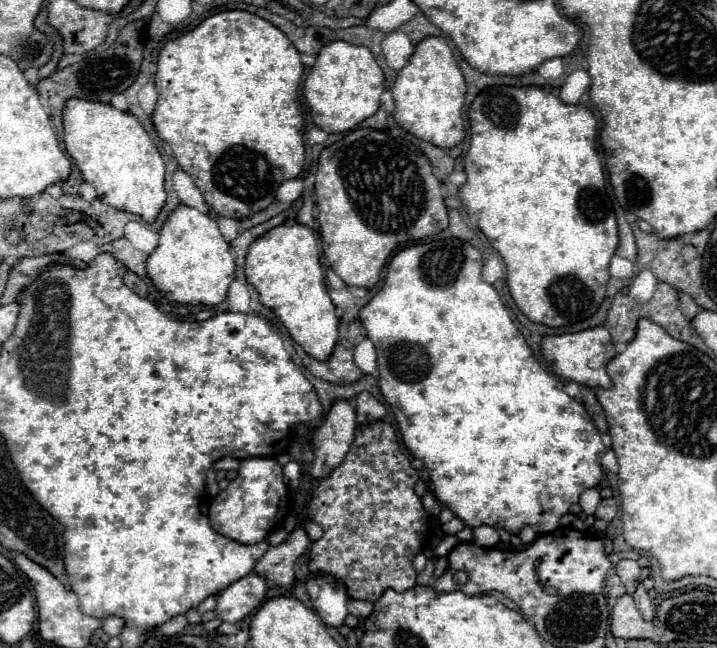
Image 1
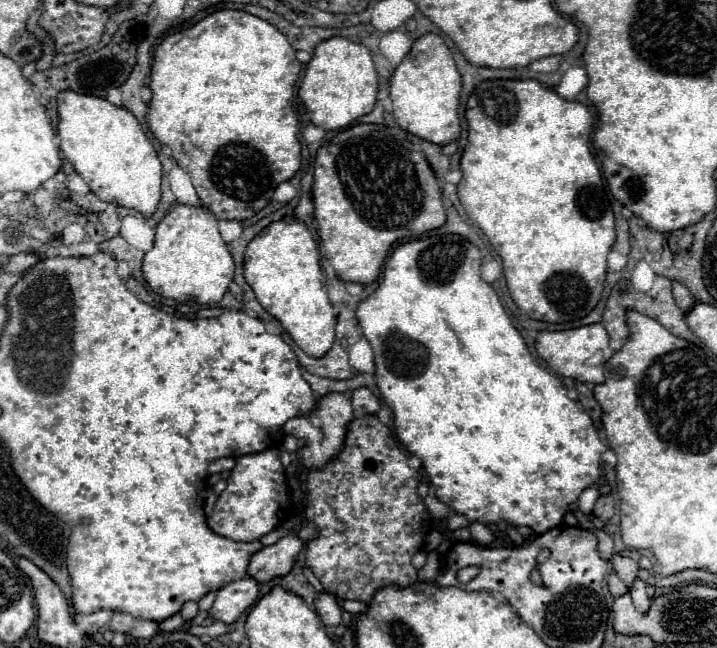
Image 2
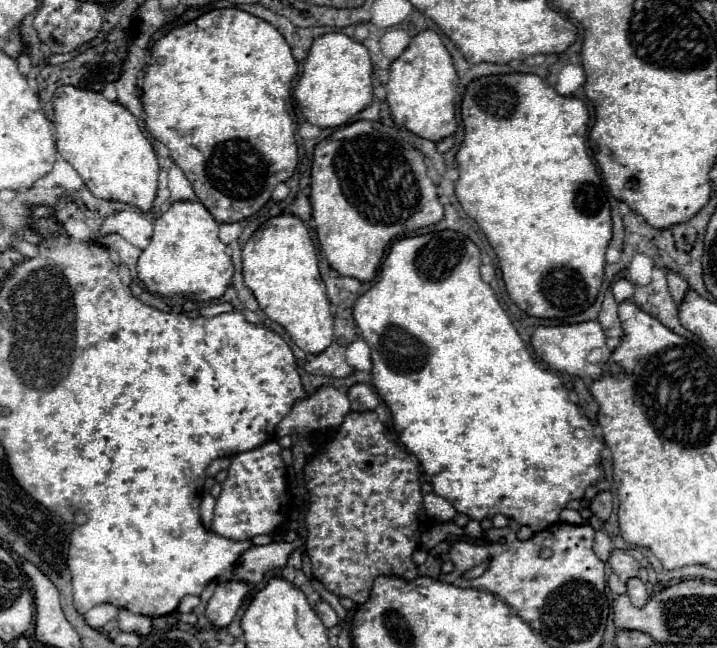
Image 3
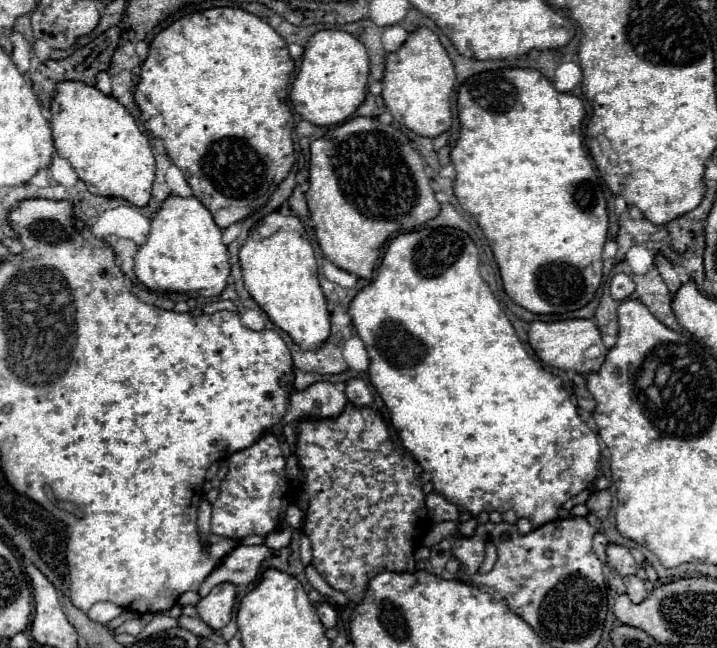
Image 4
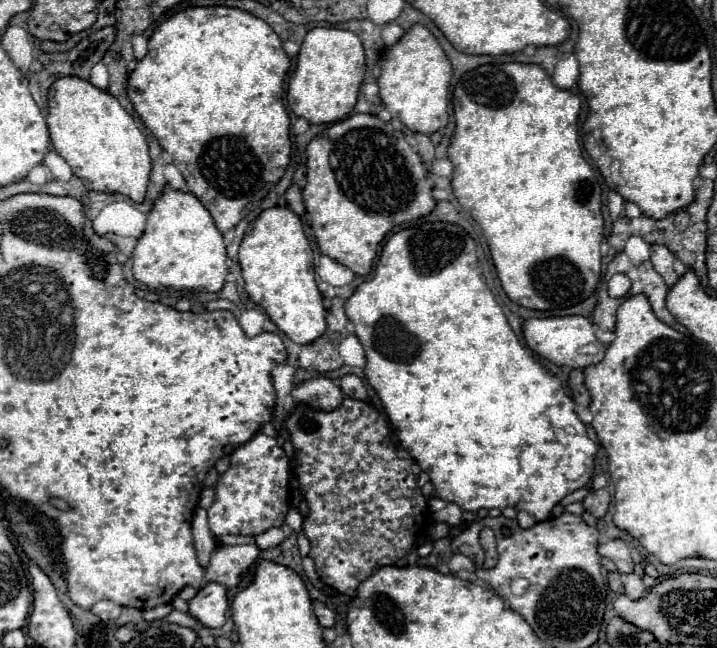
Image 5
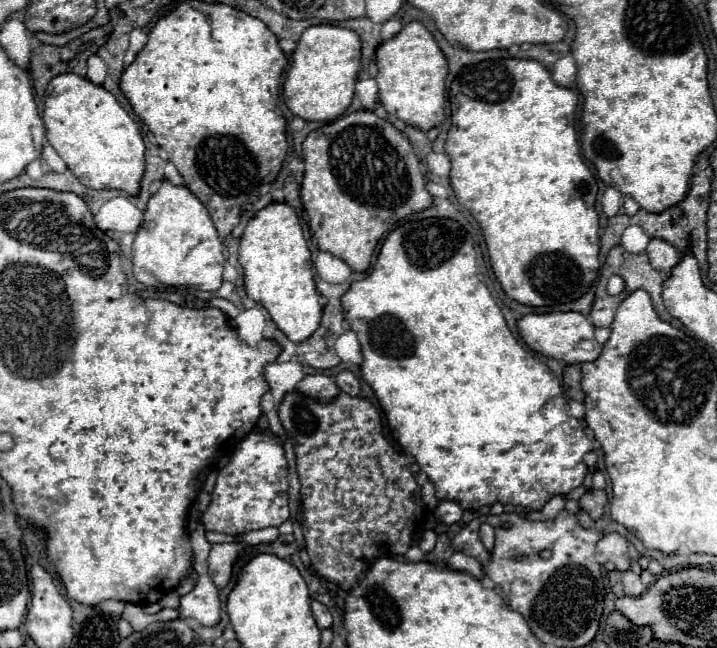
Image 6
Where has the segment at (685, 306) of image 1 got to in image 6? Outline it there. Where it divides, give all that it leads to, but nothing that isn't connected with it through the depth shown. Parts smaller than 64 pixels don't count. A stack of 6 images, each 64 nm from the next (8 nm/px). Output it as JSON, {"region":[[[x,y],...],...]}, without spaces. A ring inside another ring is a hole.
{"region":[[[652,238],[646,252],[648,252],[650,264],[656,270],[662,270],[664,274],[668,274],[672,264],[676,264],[676,260],[680,258],[680,252],[672,244],[668,244],[666,240],[660,240],[660,238]]]}

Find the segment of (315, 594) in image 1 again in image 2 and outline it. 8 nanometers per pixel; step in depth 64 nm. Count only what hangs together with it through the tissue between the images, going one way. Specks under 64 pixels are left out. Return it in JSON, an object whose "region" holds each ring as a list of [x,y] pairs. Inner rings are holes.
{"region":[[[320,594],[314,604],[316,604],[316,612],[318,612],[320,620],[326,626],[338,626],[340,624],[342,608],[340,608],[336,596],[332,596],[332,594]]]}

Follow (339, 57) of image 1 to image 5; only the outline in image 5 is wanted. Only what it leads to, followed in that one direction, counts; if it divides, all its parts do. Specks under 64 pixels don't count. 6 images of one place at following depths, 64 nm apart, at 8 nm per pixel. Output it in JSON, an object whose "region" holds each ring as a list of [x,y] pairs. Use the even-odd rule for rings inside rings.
{"region":[[[312,28],[296,56],[296,68],[288,80],[288,92],[286,100],[292,112],[300,118],[306,118],[310,124],[332,124],[342,118],[346,118],[356,104],[358,98],[358,88],[364,80],[366,72],[366,60],[364,60],[364,50],[360,38],[350,32],[350,30],[340,30],[340,28]]]}

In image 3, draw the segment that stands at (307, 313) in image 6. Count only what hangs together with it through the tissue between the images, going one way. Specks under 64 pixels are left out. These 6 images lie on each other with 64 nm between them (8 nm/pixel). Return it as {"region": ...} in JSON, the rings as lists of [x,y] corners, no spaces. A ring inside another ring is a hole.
{"region":[[[280,214],[262,224],[242,248],[242,274],[244,284],[256,296],[266,316],[278,322],[300,350],[320,354],[328,348],[332,342],[330,302],[320,278],[314,244],[300,218]]]}

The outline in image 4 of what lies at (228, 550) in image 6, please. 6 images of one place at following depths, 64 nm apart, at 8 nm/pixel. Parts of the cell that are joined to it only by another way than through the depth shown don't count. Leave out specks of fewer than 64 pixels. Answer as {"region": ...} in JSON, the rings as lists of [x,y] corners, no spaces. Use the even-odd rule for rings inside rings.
{"region":[[[238,546],[232,552],[228,552],[220,564],[212,570],[212,574],[202,582],[198,594],[206,596],[214,586],[222,582],[230,582],[234,586],[246,586],[250,584],[260,570],[260,564],[264,558],[272,554],[266,546]]]}

